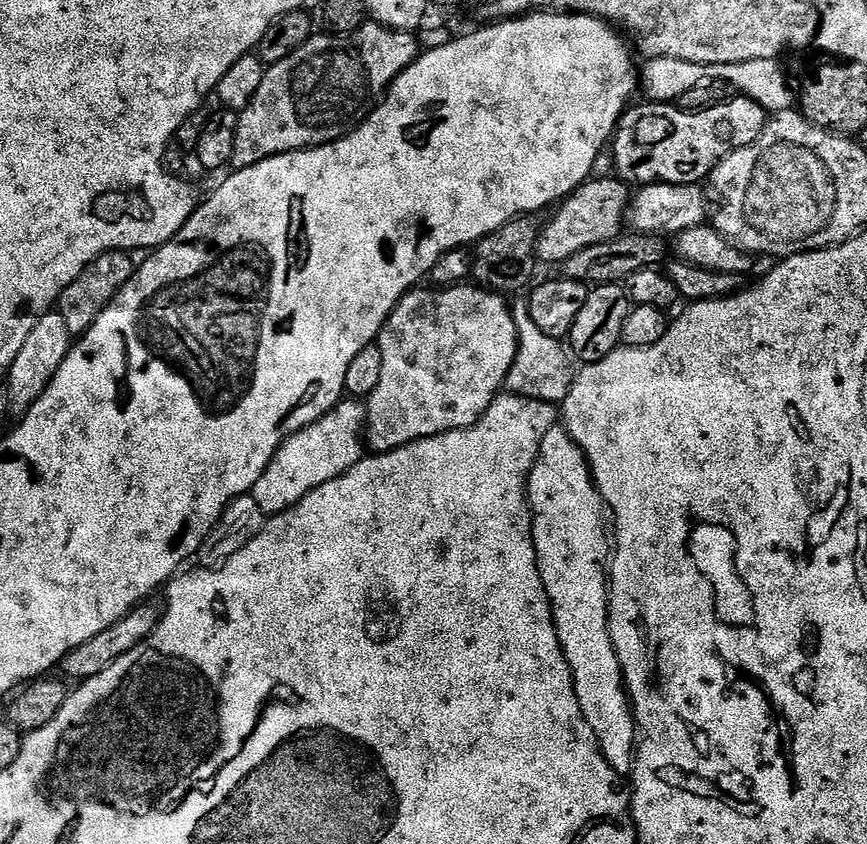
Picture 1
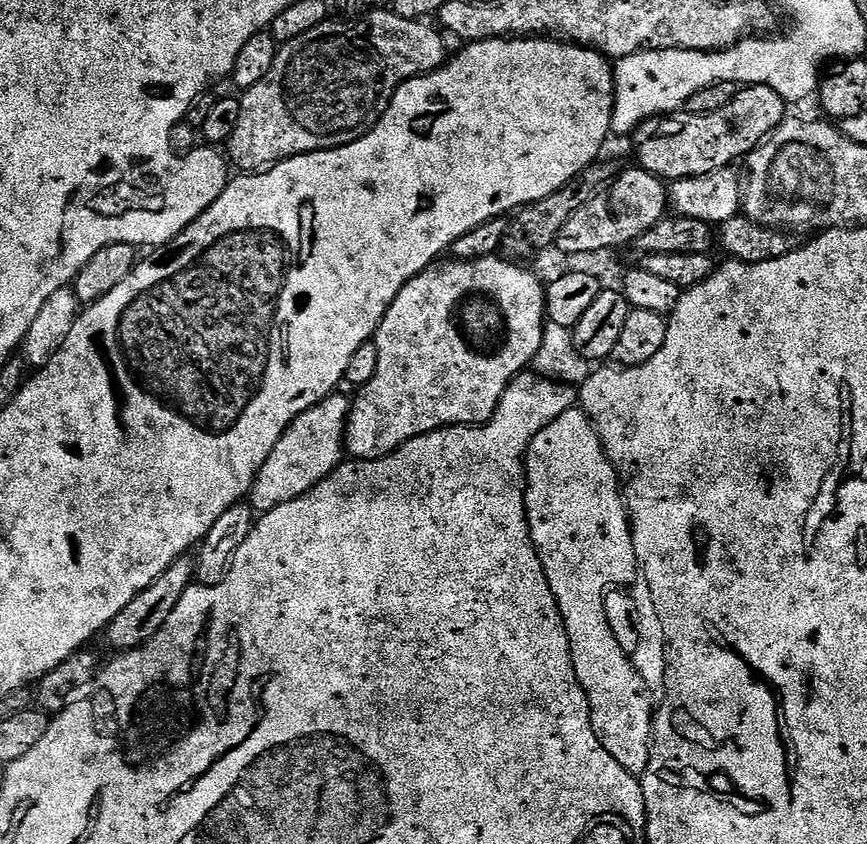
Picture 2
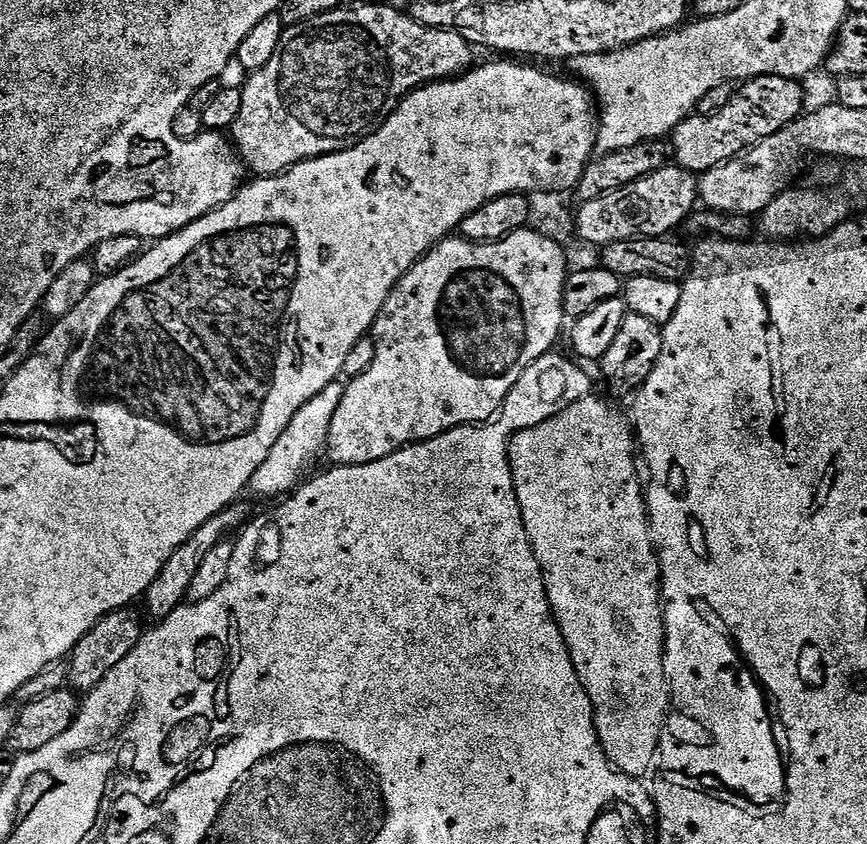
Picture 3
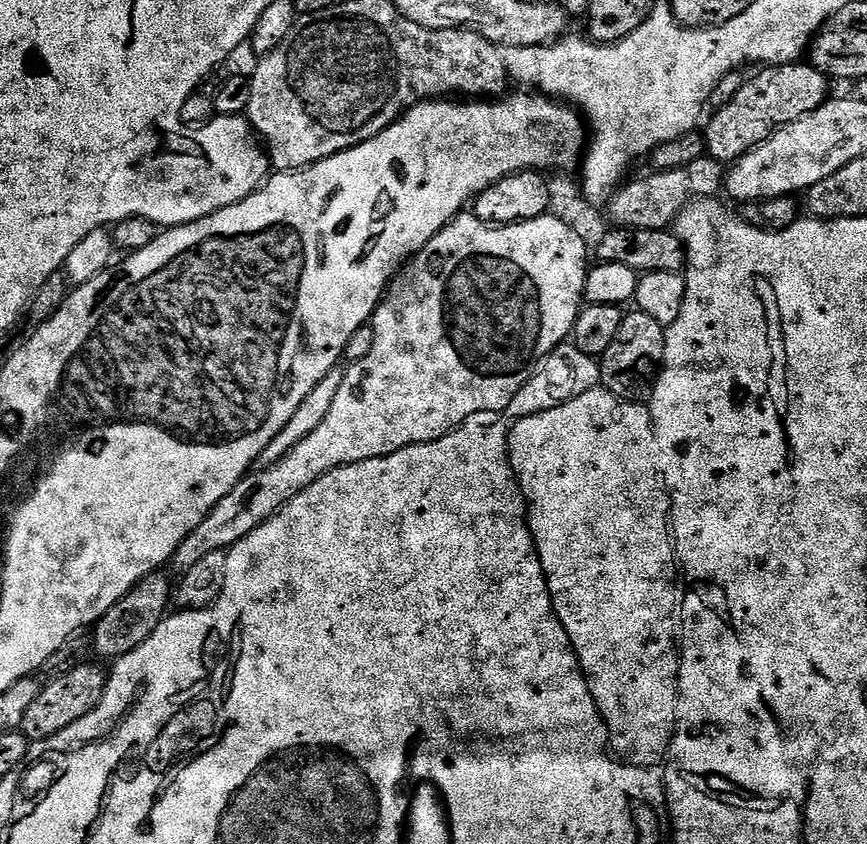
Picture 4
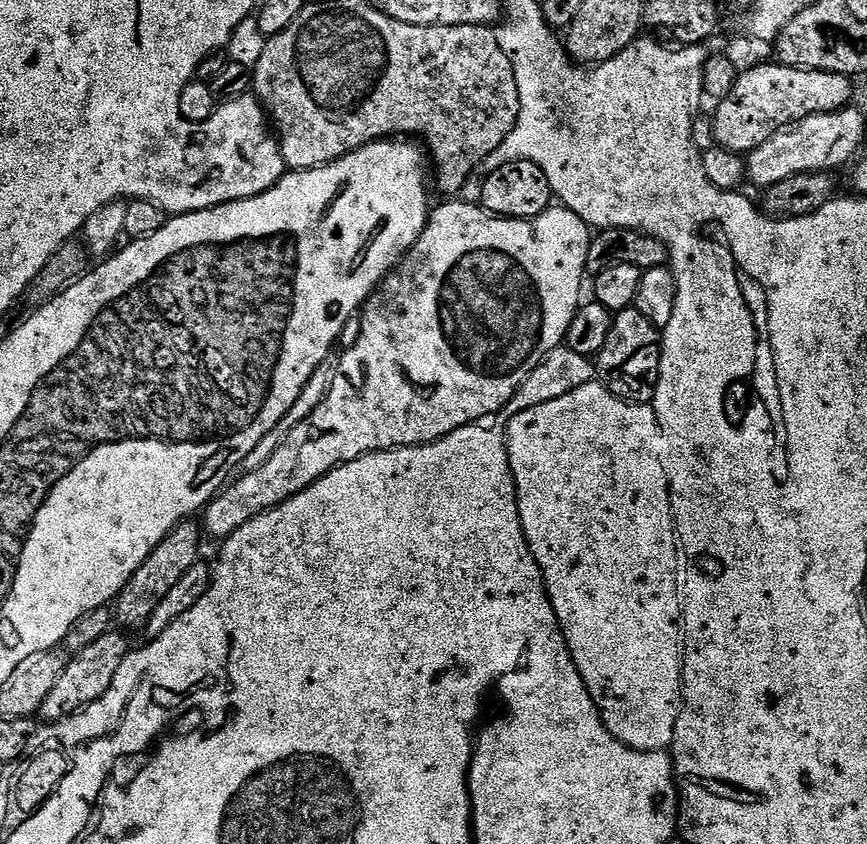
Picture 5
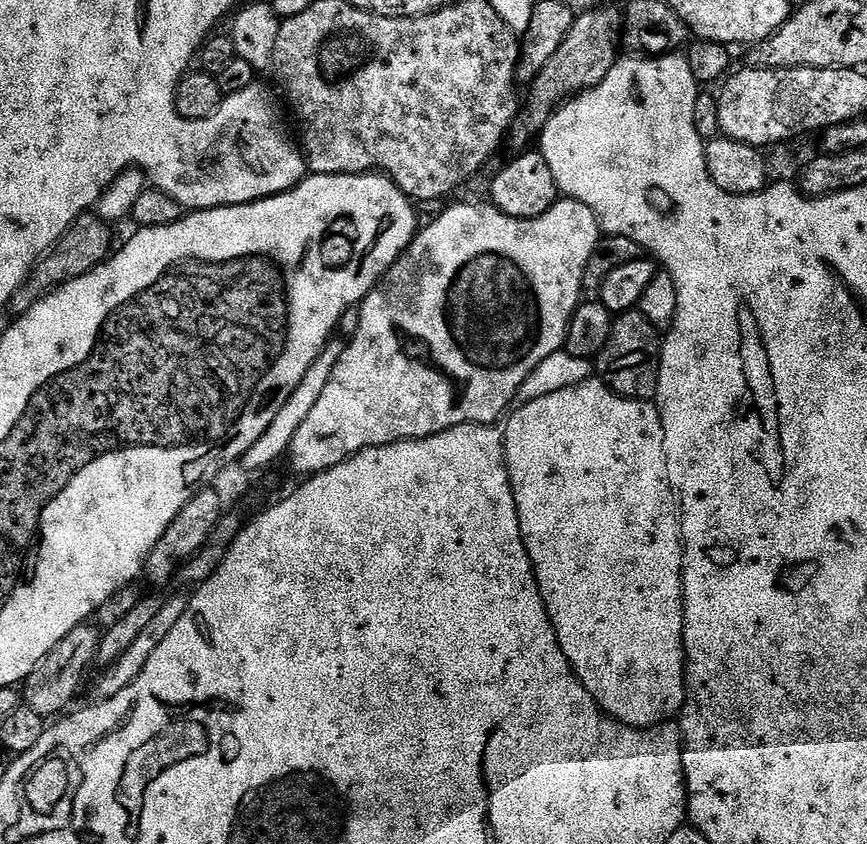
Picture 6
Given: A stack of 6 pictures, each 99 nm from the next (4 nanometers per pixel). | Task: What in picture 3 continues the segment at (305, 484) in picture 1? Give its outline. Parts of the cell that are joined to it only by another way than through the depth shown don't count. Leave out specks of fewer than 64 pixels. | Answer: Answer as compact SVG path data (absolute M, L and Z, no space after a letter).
M337 382L326 386L322 394L314 394L314 398L310 398L310 402L306 402L306 406L302 406L302 410L294 414L294 418L290 418L290 426L286 426L286 430L278 434L278 442L270 446L270 454L266 454L266 462L262 462L258 470L254 470L250 485L251 492L258 496L284 498L305 479L304 471L307 470L308 463L319 452L321 455L325 451L330 434L330 422L334 420L334 410L338 408L338 402L342 400L343 393L343 383Z

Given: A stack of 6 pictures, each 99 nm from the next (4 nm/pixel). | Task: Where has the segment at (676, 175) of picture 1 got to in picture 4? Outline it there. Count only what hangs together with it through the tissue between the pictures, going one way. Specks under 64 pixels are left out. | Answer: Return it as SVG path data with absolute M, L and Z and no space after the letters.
M793 62L790 64L777 64L775 66L765 67L757 71L753 80L745 79L741 89L734 94L733 100L713 111L712 121L708 124L708 129L703 129L702 135L705 138L707 155L721 162L735 162L741 156L745 156L756 144L760 144L767 136L772 135L777 128L784 127L785 124L792 124L798 118L818 110L824 105L824 101L829 99L829 77L823 72L813 68L808 62Z

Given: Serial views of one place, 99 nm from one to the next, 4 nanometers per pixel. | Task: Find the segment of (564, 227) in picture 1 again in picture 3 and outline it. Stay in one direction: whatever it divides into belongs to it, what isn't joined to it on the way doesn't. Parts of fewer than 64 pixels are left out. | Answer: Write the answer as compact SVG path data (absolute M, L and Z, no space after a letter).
M669 164L646 177L638 179L616 191L607 192L596 199L583 203L576 214L575 231L587 245L601 248L610 242L624 241L634 236L658 237L669 235L674 228L679 229L689 214L699 203L699 177L677 164Z

